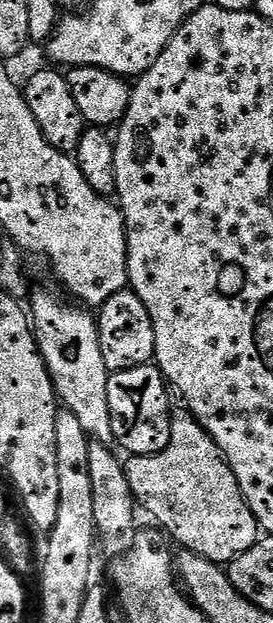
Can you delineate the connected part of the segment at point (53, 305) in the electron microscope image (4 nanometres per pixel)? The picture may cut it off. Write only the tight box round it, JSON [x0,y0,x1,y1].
[28,290,114,445]

